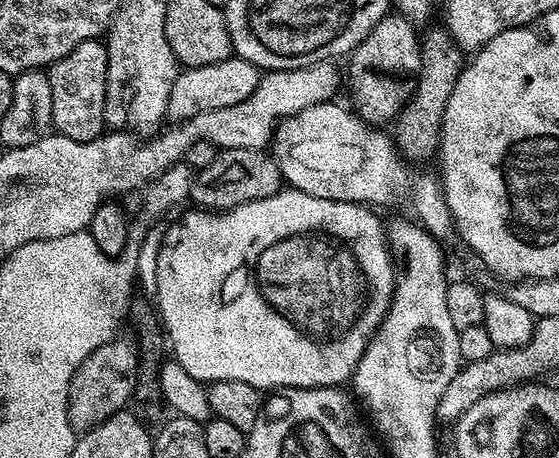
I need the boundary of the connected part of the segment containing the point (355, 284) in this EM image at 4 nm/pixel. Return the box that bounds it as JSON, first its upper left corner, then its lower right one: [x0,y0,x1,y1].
[154,189,396,389]

